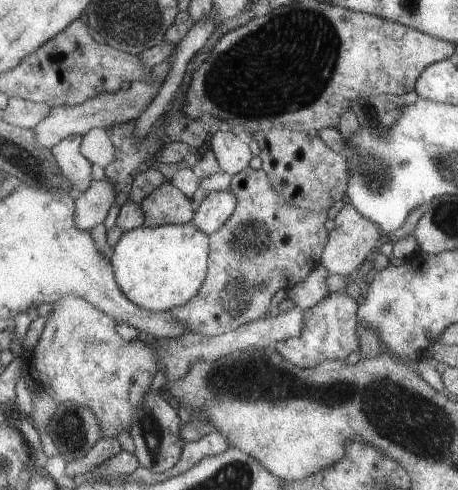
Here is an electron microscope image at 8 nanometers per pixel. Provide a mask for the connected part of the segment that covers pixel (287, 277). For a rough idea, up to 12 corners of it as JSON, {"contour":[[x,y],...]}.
{"contour":[[266,172],[207,235],[208,275],[169,312],[201,336],[267,317],[320,261],[327,210]]}

